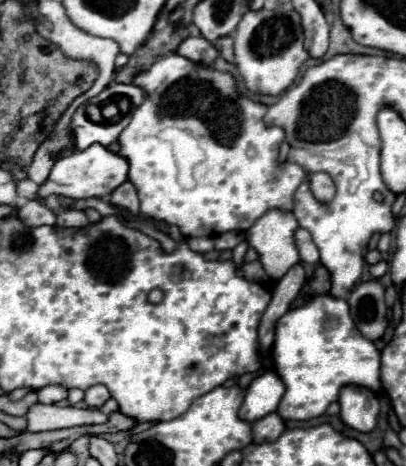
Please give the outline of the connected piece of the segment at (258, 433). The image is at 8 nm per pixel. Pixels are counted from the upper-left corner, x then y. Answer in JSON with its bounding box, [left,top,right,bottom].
[251,413,285,443]

